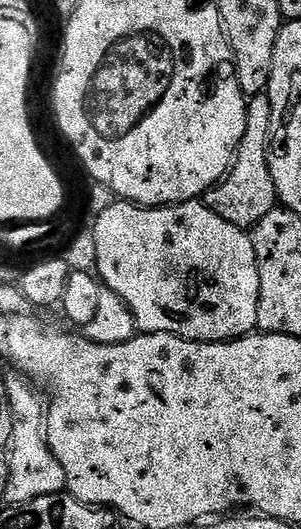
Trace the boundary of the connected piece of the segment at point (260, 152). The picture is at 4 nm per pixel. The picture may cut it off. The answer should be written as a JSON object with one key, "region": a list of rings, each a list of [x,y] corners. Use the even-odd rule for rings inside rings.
{"region":[[[269,95],[249,97],[246,106],[246,129],[244,138],[234,155],[234,162],[229,172],[206,193],[204,202],[224,222],[232,222],[232,226],[252,230],[279,203],[278,191],[272,182],[270,169],[270,123],[272,122],[272,106]]]}

